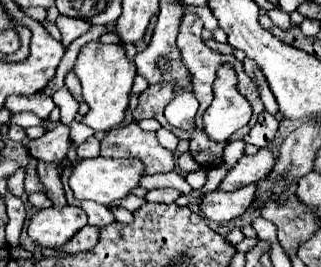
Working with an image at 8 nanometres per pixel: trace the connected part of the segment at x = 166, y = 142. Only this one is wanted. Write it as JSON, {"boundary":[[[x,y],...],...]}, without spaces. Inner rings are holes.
{"boundary":[[[160,128],[160,130],[156,132],[156,138],[158,138],[160,146],[164,146],[164,148],[166,148],[166,150],[170,150],[170,152],[176,152],[178,138],[176,138],[176,136],[174,136],[170,130]]]}

